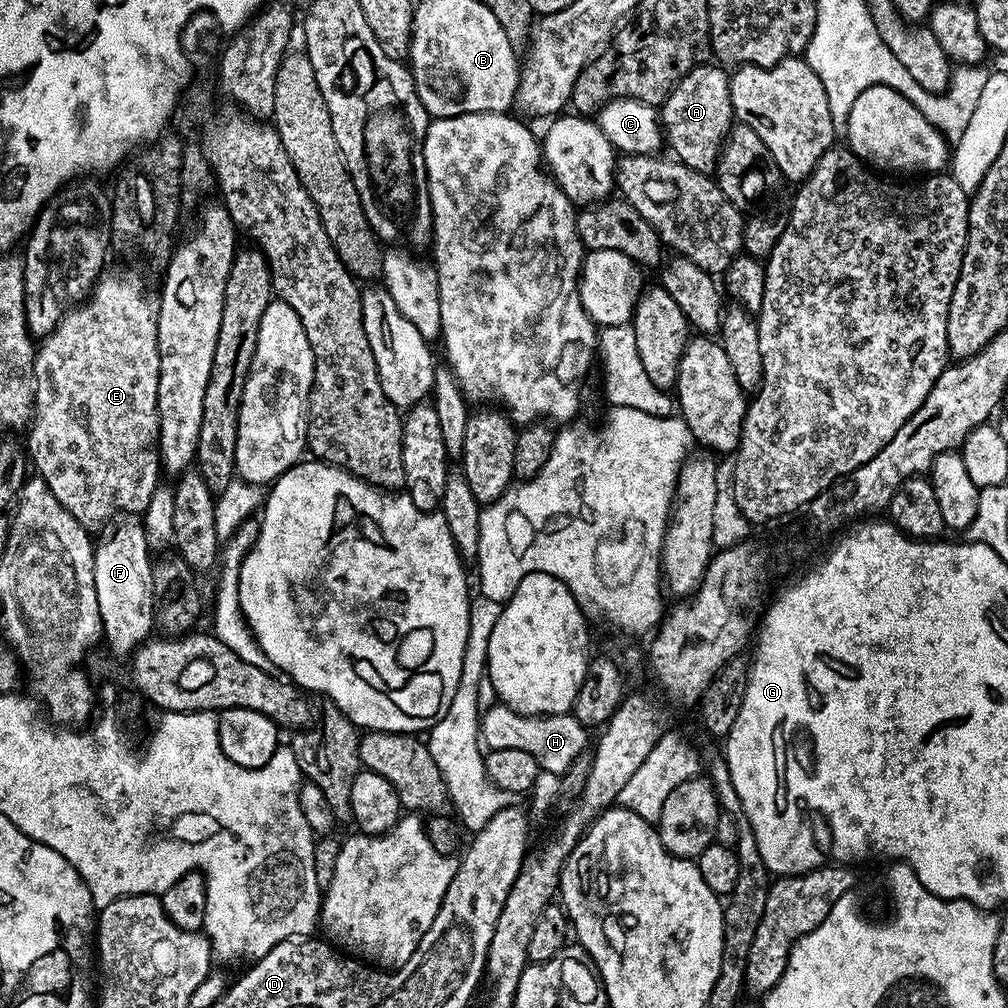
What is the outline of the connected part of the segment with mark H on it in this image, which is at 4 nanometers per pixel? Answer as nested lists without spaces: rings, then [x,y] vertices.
[[[496,702],[480,716],[480,738],[488,750],[526,750],[545,773],[563,774],[572,763],[585,755],[589,729],[571,714],[563,716],[523,716]]]

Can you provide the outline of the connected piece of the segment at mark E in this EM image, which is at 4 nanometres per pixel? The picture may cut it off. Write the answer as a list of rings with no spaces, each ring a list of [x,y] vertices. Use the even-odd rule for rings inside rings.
[[[112,268],[100,273],[99,280],[92,288],[87,300],[76,305],[65,314],[62,322],[54,326],[50,335],[39,341],[34,362],[34,378],[36,393],[32,407],[32,419],[26,429],[26,451],[31,467],[44,479],[44,484],[62,502],[72,517],[89,530],[100,528],[115,512],[120,514],[143,514],[146,506],[150,506],[150,498],[156,485],[161,483],[162,469],[160,466],[160,427],[158,426],[158,307],[157,301],[148,293],[144,280],[132,268]]]

